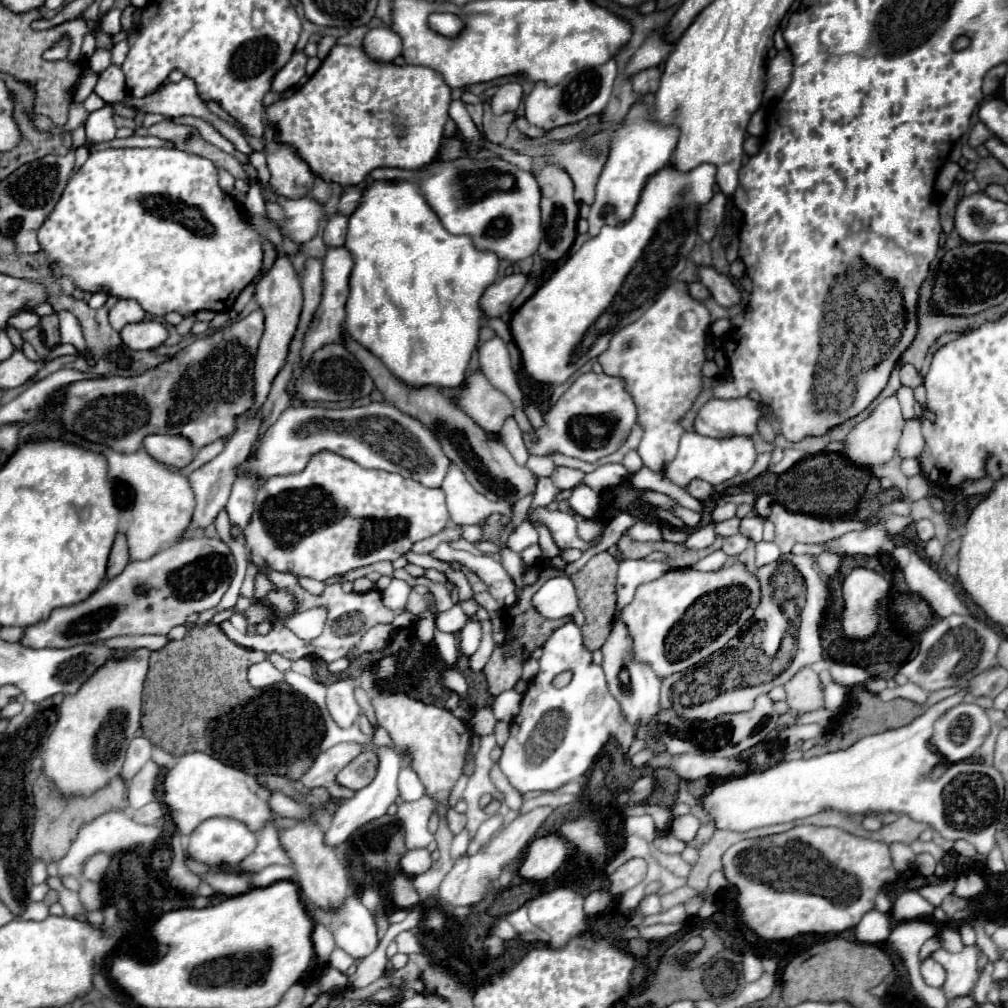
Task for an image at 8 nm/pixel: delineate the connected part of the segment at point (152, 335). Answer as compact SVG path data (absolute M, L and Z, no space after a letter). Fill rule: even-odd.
M157 320L127 324L121 330L121 338L131 350L155 350L167 340L167 336L169 336L167 326Z

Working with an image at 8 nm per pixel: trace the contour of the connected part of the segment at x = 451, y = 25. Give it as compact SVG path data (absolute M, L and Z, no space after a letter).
M431 14L429 26L447 36L457 36L463 30L463 22L455 14Z

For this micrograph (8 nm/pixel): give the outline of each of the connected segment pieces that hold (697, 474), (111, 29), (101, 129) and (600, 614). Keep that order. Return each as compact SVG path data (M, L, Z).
M685 432L679 442L679 452L675 460L669 464L665 478L669 478L673 484L685 488L691 480L701 478L709 484L721 484L737 474L747 472L755 462L755 448L753 440L747 436L733 436L733 438L707 438L697 432Z
M109 10L107 14L105 14L105 18L103 18L103 22L101 22L101 30L105 32L105 34L117 34L117 32L121 32L121 10Z
M105 104L101 110L95 110L87 116L85 120L85 134L89 142L105 142L105 140L113 140L117 126L113 120L115 112L111 104Z
M609 552L593 556L583 570L571 576L577 586L579 608L583 612L595 612L595 628L603 628L603 642L609 636L613 610L615 610L615 574L617 562Z

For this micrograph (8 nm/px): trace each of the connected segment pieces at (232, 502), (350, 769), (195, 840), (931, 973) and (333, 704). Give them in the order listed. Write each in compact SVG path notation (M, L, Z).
M237 478L233 482L233 490L231 490L231 496L227 502L227 512L229 512L231 524L237 524L241 528L245 528L249 524L257 488L259 486L255 486L255 482L251 482L251 478Z
M369 748L363 754L359 754L351 764L347 764L337 774L335 782L339 782L339 786L351 788L351 790L361 790L363 786L367 786L367 782L371 782L371 778L375 778L375 764L377 764L377 756Z
M209 818L189 836L189 856L207 866L237 866L257 846L257 834L233 818Z
M925 958L925 960L921 960L921 976L925 978L925 982L929 986L935 986L937 988L945 980L945 970L933 958Z
M343 678L327 686L327 708L341 728L349 728L361 714L353 696L353 680Z

